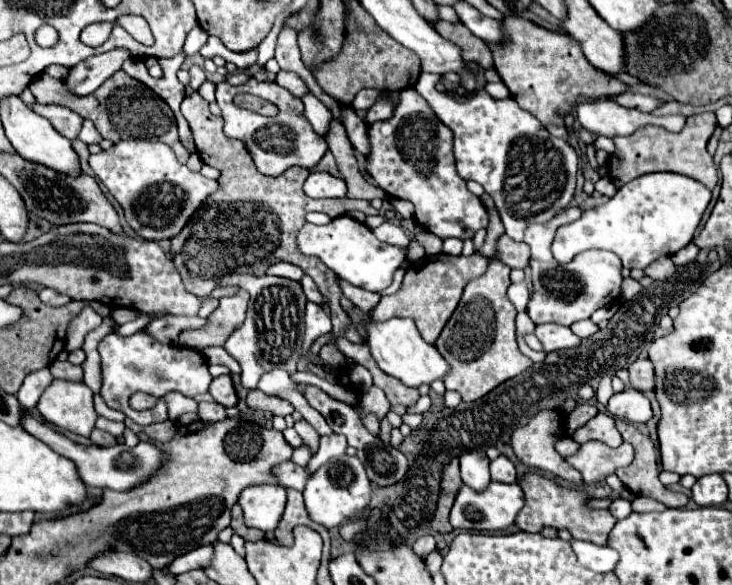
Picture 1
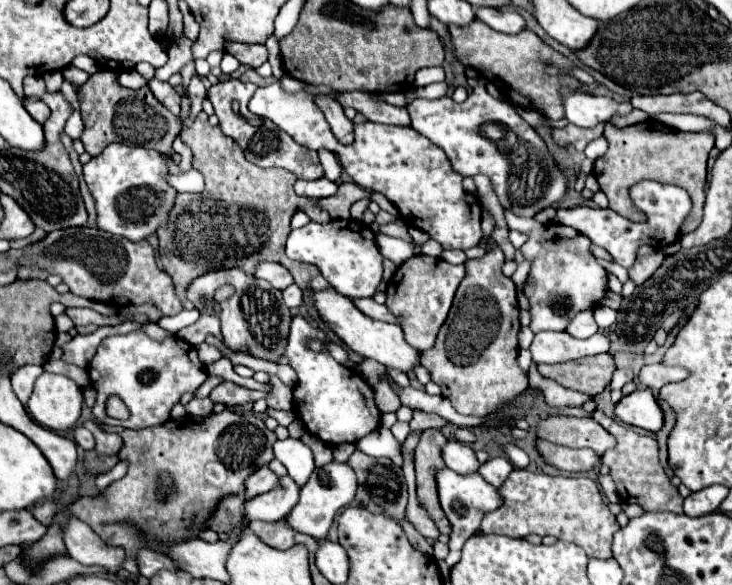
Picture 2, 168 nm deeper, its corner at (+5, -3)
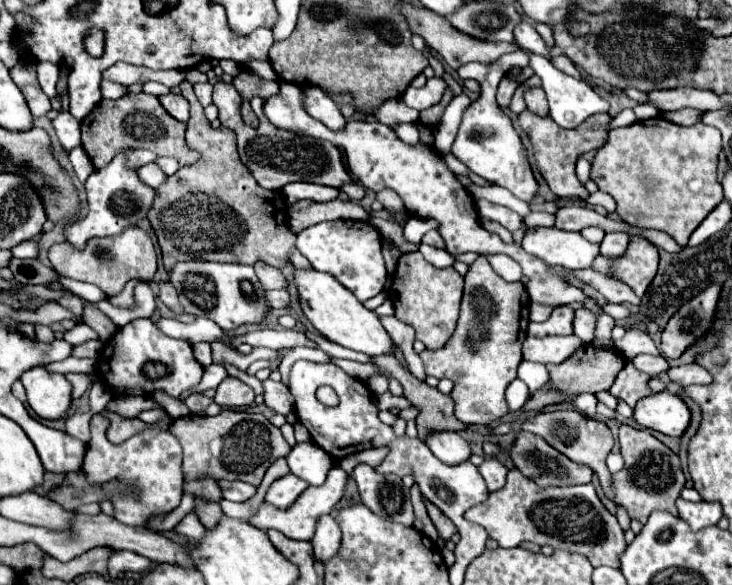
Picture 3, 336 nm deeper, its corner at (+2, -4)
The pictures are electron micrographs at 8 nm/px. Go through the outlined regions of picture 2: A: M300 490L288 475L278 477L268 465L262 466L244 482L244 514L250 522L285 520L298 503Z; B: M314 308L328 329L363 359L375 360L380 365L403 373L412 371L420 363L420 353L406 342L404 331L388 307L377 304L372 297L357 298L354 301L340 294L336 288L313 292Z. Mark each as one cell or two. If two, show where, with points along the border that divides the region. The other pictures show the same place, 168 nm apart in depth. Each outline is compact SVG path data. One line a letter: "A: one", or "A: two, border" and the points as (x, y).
A: two, border (279, 477), (277, 483), (268, 491), (264, 491), (245, 501)
B: two, border (353, 301), (363, 313), (373, 319), (380, 319), (398, 325)

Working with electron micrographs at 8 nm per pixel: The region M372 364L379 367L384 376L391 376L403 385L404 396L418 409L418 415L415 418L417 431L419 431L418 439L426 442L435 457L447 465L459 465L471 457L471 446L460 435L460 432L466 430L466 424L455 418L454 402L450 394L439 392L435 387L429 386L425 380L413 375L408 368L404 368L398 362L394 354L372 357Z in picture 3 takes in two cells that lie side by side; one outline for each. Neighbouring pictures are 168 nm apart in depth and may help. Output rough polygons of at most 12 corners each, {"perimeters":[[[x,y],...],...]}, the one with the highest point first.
{"perimeters":[[[394,356],[372,357],[384,376],[403,385],[418,409],[418,439],[440,431],[463,432],[450,394],[413,375]],[[460,432],[429,435],[427,447],[447,465],[471,457],[471,446]]]}

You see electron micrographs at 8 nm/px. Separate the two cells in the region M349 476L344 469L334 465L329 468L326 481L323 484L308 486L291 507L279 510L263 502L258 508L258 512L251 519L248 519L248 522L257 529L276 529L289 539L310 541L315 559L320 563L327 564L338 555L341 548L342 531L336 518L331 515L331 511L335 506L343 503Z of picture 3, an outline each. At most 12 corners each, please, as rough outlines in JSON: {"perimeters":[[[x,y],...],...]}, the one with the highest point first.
{"perimeters":[[[329,468],[323,484],[308,486],[291,507],[263,502],[251,519],[310,541],[318,520],[343,503],[349,476]],[[323,515],[310,539],[312,554],[327,564],[341,548],[336,518]]]}

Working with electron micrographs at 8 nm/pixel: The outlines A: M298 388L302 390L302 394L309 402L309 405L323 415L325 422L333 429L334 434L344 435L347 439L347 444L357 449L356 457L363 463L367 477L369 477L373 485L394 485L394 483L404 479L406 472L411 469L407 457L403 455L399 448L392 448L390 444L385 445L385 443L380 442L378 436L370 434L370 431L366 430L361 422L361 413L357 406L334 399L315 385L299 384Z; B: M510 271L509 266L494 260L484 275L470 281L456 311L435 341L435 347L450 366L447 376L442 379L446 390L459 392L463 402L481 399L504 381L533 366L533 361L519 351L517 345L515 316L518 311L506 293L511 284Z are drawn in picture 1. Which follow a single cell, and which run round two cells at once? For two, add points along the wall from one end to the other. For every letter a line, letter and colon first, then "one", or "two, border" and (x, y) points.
A: one
B: one

